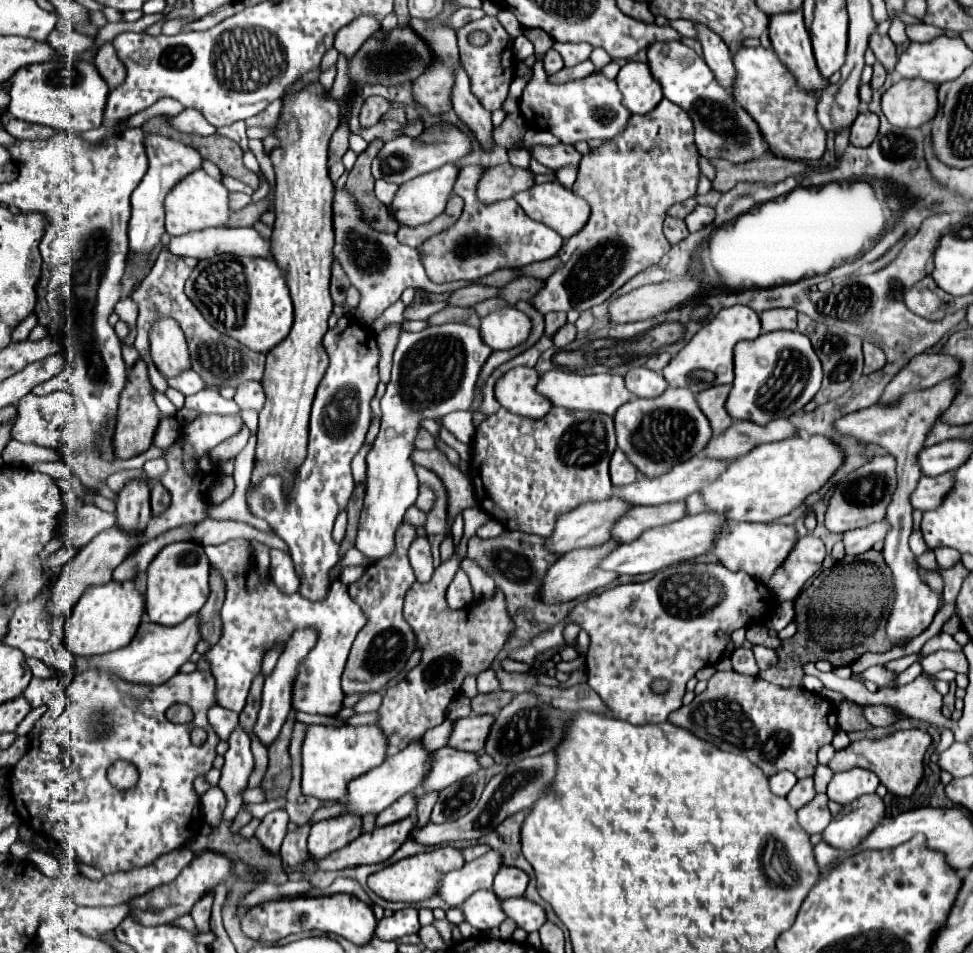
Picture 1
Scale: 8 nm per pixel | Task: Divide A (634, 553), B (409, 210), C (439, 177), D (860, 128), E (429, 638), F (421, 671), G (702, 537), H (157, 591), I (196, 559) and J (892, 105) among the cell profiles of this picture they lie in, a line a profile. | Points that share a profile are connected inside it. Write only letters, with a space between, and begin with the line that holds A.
A G
B C
D
E F
H I
J

